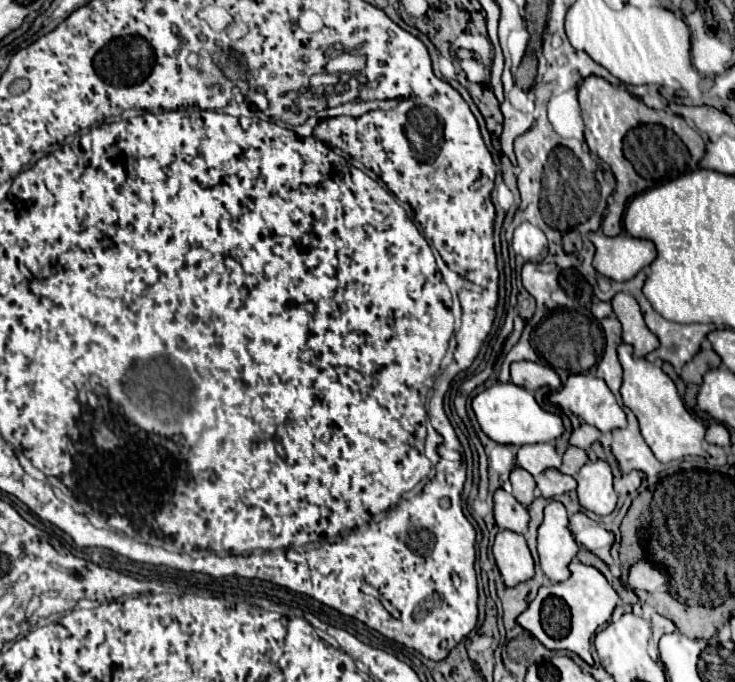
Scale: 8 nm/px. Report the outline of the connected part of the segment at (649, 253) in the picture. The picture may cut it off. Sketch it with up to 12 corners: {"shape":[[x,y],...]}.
{"shape":[[590,232],[594,268],[632,280],[656,258],[650,240]]}

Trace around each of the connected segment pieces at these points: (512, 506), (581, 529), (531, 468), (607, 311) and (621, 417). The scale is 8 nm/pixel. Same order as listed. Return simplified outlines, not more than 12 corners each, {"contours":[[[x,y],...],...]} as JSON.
{"contours":[[[494,492],[498,528],[522,534],[528,510],[512,494]],[[586,514],[570,516],[570,532],[608,566],[614,534]],[[526,444],[518,466],[538,476],[560,468],[562,458],[552,444]],[[594,302],[592,314],[602,320],[612,316],[610,302]],[[570,376],[550,402],[600,432],[626,428],[602,378]]]}

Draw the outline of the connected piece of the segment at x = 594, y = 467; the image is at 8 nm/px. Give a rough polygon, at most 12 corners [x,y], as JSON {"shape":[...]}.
{"shape":[[608,462],[580,468],[578,500],[600,516],[616,508]]}

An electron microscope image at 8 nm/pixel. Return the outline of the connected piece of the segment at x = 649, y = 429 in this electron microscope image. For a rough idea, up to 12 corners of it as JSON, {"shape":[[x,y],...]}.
{"shape":[[618,346],[624,404],[660,462],[706,456],[674,382]]}

